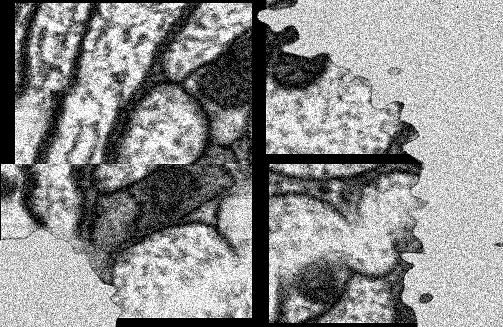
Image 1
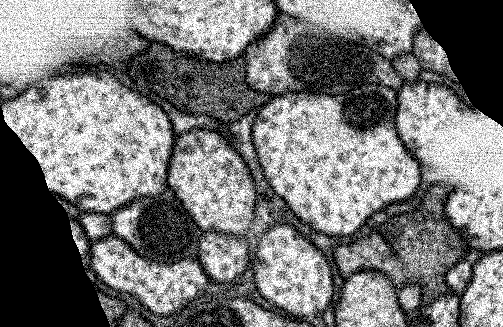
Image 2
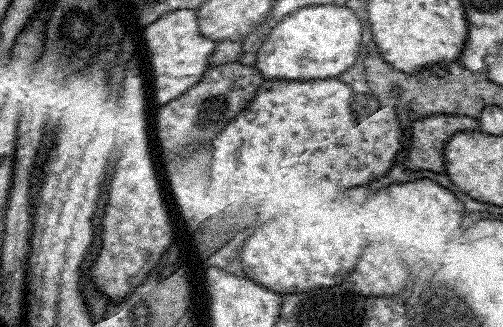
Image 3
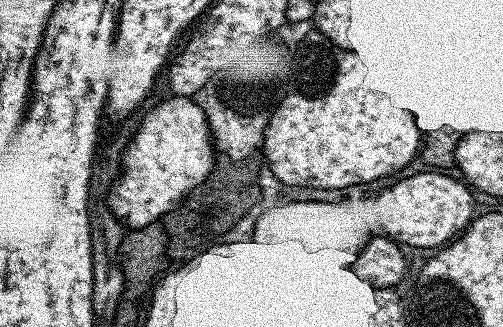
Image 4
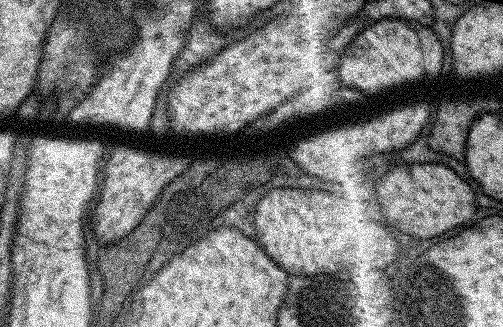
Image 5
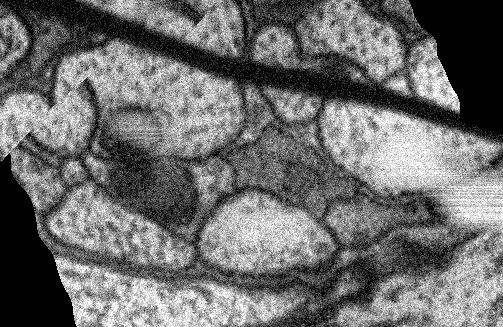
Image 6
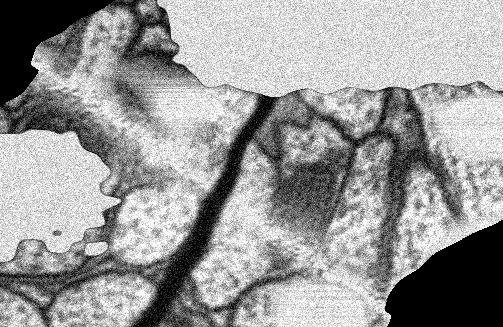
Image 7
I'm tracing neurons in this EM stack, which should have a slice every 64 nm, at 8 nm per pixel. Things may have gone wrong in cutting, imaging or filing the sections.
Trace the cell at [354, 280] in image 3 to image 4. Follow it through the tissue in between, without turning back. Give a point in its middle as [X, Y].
[381, 265]

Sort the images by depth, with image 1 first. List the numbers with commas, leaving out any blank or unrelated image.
1, 6, 4, 2, 7, 5, 3

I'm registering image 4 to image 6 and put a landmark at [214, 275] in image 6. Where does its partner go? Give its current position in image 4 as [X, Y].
[158, 101]

